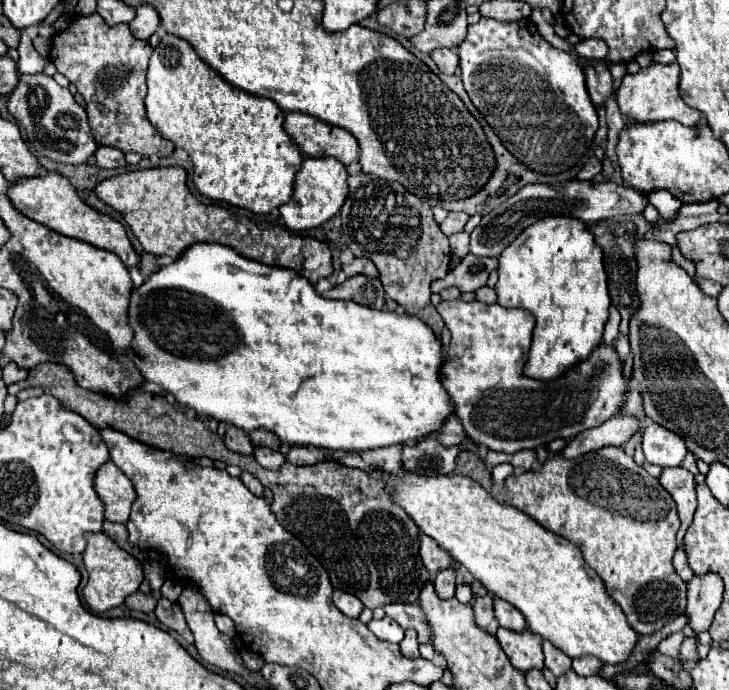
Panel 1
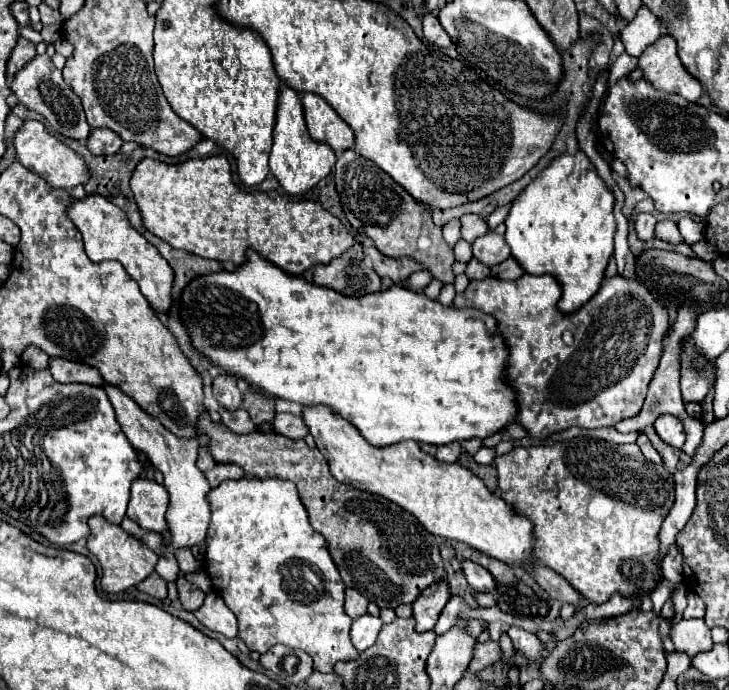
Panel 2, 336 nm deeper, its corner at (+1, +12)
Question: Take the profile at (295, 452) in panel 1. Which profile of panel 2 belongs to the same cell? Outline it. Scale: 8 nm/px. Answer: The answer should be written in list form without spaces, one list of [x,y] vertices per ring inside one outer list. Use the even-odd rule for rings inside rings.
[[[277,414],[273,428],[275,428],[275,432],[279,432],[287,438],[295,438],[295,440],[301,440],[309,434],[307,424],[299,416],[293,416],[293,414]]]

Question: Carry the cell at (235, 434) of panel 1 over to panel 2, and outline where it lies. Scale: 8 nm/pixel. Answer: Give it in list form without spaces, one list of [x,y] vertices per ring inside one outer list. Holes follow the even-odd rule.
[[[219,374],[213,380],[213,396],[217,398],[219,406],[225,410],[237,410],[241,406],[243,394],[237,388],[237,378],[227,376],[227,374]]]

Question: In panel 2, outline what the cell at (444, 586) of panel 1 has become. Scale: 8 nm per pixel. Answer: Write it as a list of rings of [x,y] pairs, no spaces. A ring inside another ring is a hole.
[[[439,580],[431,584],[427,590],[423,590],[421,596],[413,602],[413,618],[417,620],[415,630],[417,632],[431,630],[439,620],[439,614],[449,598],[451,598],[451,586],[447,580]]]

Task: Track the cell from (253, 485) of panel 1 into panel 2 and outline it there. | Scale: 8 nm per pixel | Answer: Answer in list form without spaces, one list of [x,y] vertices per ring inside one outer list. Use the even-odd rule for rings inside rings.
[[[217,464],[211,472],[205,472],[205,476],[207,476],[209,484],[215,488],[223,480],[239,480],[239,478],[243,478],[245,472],[237,464]]]

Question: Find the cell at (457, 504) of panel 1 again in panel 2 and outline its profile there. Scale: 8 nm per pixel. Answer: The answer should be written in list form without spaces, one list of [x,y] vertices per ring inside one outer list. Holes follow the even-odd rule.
[[[303,408],[303,420],[315,438],[317,448],[327,458],[335,480],[399,504],[435,536],[463,542],[507,566],[529,570],[535,564],[533,522],[487,490],[483,480],[471,470],[457,462],[439,462],[411,440],[393,444],[391,448],[371,448],[355,426],[339,420],[331,408]]]

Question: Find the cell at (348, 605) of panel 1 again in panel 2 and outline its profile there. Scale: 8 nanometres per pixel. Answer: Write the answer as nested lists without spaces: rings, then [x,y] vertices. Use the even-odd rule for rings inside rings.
[[[347,588],[345,590],[345,612],[351,618],[363,616],[367,612],[367,604],[369,604],[369,600],[365,596],[361,596],[355,588]]]

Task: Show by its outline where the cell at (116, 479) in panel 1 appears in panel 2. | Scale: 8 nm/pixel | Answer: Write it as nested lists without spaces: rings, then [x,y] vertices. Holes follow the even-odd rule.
[[[139,476],[131,484],[131,500],[129,500],[127,516],[145,530],[165,532],[167,504],[169,504],[167,490],[155,480],[147,480]]]

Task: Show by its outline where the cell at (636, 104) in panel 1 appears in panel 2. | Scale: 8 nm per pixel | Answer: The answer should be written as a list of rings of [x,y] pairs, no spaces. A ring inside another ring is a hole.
[[[661,36],[657,42],[649,44],[639,56],[637,66],[655,90],[679,94],[689,102],[697,102],[703,94],[699,80],[691,78],[691,74],[683,68],[677,56],[677,42],[671,36]]]

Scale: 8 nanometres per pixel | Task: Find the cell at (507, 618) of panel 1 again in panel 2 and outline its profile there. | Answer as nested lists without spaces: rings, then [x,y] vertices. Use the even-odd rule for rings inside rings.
[[[463,562],[463,574],[475,592],[493,592],[495,590],[495,578],[483,566],[479,566],[475,562]]]

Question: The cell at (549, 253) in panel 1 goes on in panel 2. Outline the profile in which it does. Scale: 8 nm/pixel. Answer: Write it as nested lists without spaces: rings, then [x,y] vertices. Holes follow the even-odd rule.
[[[585,152],[577,154],[563,154],[557,160],[553,160],[537,178],[531,182],[521,196],[513,202],[511,212],[505,220],[507,232],[505,242],[511,248],[511,256],[519,262],[519,266],[527,274],[551,274],[563,290],[563,296],[559,298],[557,308],[563,314],[577,312],[583,304],[587,304],[595,292],[599,290],[605,268],[609,264],[609,258],[613,256],[613,234],[615,234],[615,218],[613,218],[613,194],[605,186],[605,182],[597,176],[595,166],[589,162]]]

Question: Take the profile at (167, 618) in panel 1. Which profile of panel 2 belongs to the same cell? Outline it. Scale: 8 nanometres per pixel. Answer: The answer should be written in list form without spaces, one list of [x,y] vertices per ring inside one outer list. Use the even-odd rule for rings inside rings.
[[[183,576],[177,578],[177,590],[179,590],[179,602],[187,612],[195,612],[205,600],[205,592],[187,582]]]

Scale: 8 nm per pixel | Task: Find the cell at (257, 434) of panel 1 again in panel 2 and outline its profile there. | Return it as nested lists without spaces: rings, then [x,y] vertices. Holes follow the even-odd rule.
[[[251,390],[243,396],[243,408],[249,412],[251,420],[259,426],[265,422],[273,422],[275,418],[275,400],[269,396],[259,396],[259,392]]]

